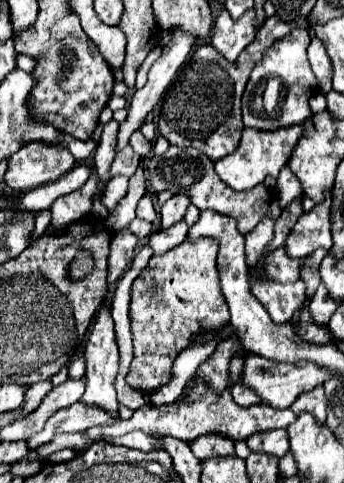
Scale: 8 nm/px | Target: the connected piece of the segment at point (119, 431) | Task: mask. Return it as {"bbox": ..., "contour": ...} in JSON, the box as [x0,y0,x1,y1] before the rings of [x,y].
{"bbox":[86,383,296,445],"contour":[[[198,383],[196,387],[192,387],[190,397],[182,403],[170,403],[170,405],[162,405],[162,407],[144,405],[142,409],[134,411],[134,415],[126,421],[116,421],[114,425],[88,429],[86,431],[88,445],[96,443],[96,441],[104,441],[104,439],[122,437],[130,431],[142,431],[142,433],[158,437],[158,439],[176,437],[184,443],[192,443],[200,435],[210,435],[210,433],[222,435],[222,437],[232,439],[232,441],[246,441],[248,435],[254,435],[260,431],[272,431],[272,429],[286,429],[288,425],[292,425],[296,421],[296,415],[292,415],[290,409],[274,409],[274,407],[265,404],[249,408],[238,407],[230,392],[233,385],[230,384],[222,395],[216,395],[214,391],[208,391],[208,387],[204,387],[204,383]]]}

